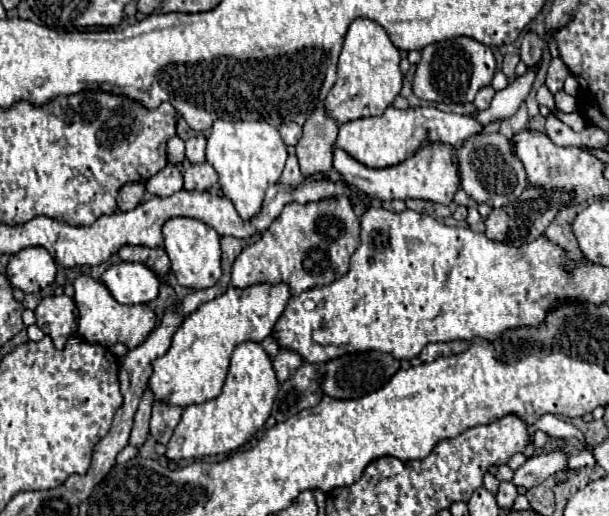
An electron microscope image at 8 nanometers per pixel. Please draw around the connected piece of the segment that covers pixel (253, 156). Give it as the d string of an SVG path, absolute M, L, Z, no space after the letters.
M215 121L207 137L207 161L219 173L221 190L243 219L255 217L263 207L265 191L279 181L287 159L287 145L267 121Z

